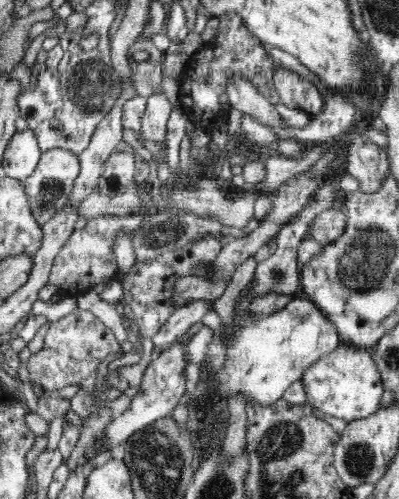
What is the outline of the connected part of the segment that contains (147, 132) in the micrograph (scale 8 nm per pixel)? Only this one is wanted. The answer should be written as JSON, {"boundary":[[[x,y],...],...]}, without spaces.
{"boundary":[[[162,91],[151,94],[147,98],[145,113],[142,118],[142,128],[136,133],[140,142],[144,139],[154,141],[165,148],[166,122],[174,105]]]}

